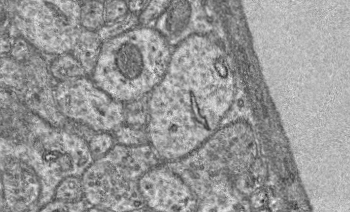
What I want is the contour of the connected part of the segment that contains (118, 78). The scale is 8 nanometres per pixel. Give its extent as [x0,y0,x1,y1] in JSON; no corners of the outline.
[91,26,173,103]

